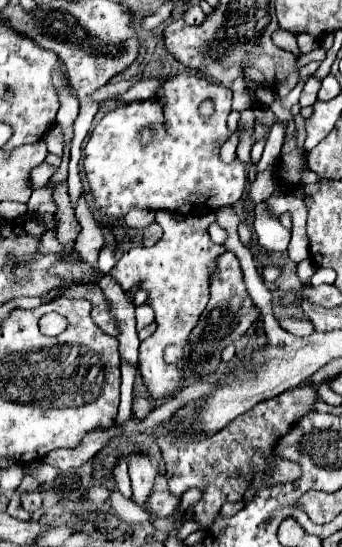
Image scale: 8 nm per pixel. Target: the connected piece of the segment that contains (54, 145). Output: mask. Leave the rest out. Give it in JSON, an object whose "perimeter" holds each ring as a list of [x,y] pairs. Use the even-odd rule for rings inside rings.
{"perimeter":[[[52,128],[46,136],[44,136],[44,142],[48,144],[48,152],[50,154],[56,154],[56,156],[63,156],[63,140],[62,134],[58,128]]]}

